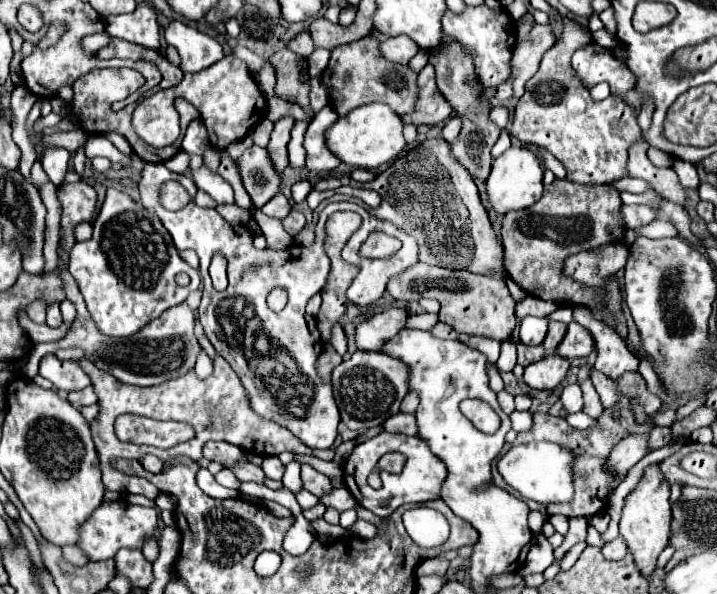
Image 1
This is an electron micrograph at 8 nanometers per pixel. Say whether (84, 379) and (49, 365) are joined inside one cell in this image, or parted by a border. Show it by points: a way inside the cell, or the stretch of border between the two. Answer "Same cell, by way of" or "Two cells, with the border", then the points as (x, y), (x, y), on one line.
Same cell, by way of (54, 369)

